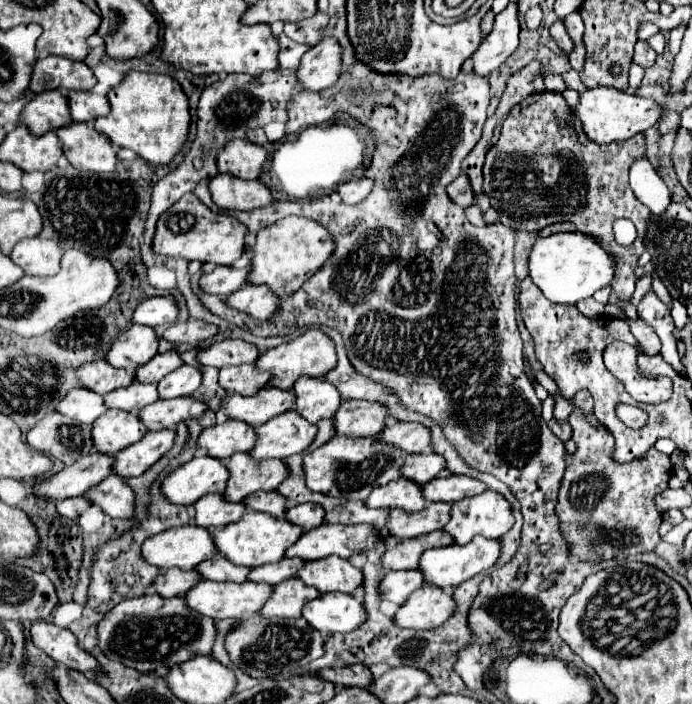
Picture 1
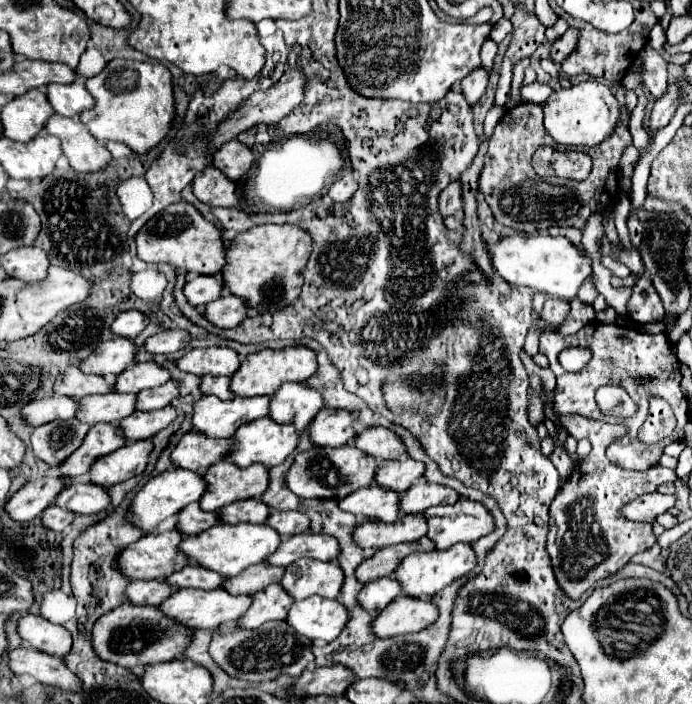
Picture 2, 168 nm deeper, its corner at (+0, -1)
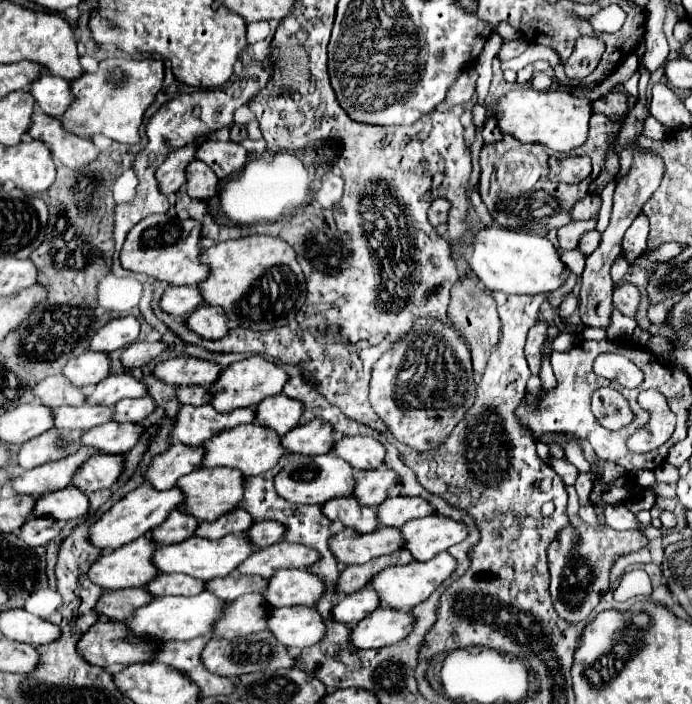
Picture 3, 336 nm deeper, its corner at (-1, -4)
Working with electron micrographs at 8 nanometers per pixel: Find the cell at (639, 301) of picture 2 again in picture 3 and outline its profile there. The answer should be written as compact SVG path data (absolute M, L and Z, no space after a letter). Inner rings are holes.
M624 283L614 289L614 307L618 307L624 315L636 319L638 305L640 305L640 291L636 285Z

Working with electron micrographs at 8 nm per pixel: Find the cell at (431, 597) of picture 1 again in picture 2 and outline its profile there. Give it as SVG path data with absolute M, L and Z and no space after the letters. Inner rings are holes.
M399 594L377 614L377 618L371 622L371 628L375 636L393 638L423 630L431 626L437 616L439 610L431 600L413 600L409 596Z

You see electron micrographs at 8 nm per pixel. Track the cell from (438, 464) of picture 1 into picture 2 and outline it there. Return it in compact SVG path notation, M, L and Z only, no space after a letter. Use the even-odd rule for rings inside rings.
M411 458L399 460L379 460L377 462L377 486L391 490L391 492L405 492L415 480L423 478L425 466Z

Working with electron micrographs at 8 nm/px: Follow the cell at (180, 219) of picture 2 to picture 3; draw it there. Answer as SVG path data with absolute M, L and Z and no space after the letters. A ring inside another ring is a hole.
M150 215L142 223L134 225L128 233L120 263L128 271L146 273L158 281L168 281L172 285L198 285L210 275L210 267L200 261L202 255L202 223L196 219L178 219L162 215Z

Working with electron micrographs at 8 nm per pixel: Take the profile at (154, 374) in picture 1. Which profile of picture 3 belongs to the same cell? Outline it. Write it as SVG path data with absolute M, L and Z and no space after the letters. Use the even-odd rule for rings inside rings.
M130 373L122 375L110 375L102 383L98 383L90 393L90 403L100 403L100 405L116 405L118 401L126 397L144 397L146 395L146 385L132 377Z

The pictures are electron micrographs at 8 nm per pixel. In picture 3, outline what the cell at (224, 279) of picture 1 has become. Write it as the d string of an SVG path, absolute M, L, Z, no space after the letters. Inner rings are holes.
M184 285L184 287L168 287L162 301L162 309L174 317L188 319L202 305L202 293L198 285Z

